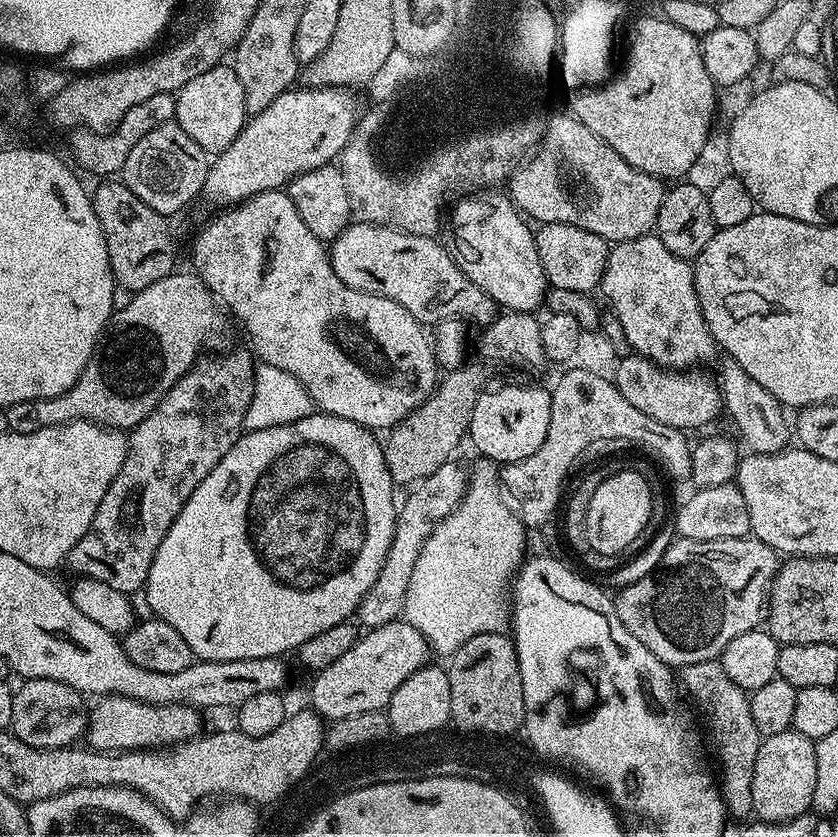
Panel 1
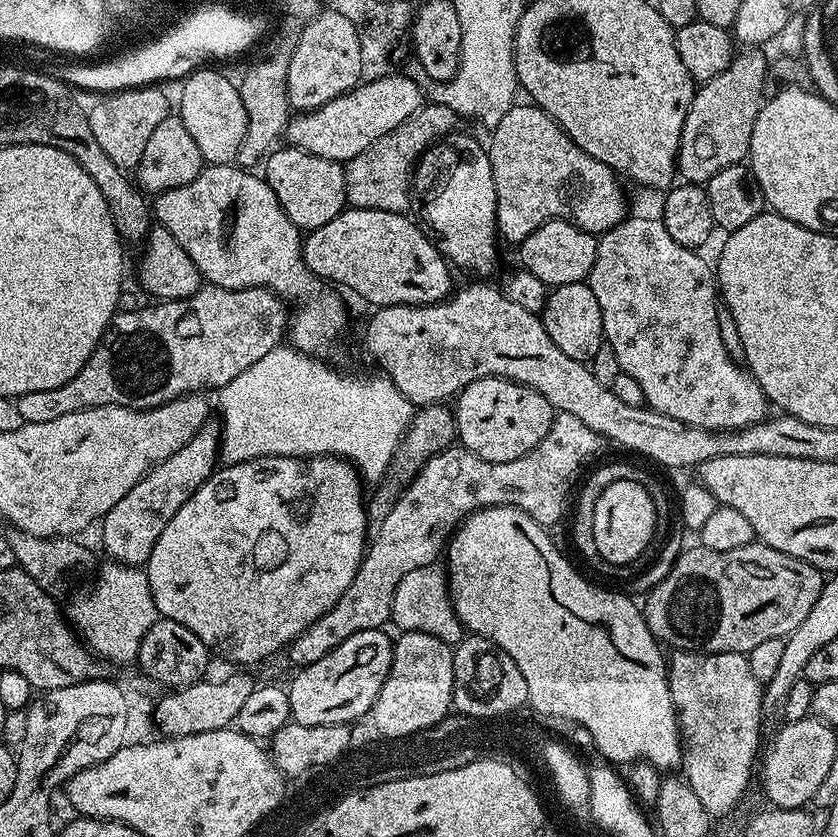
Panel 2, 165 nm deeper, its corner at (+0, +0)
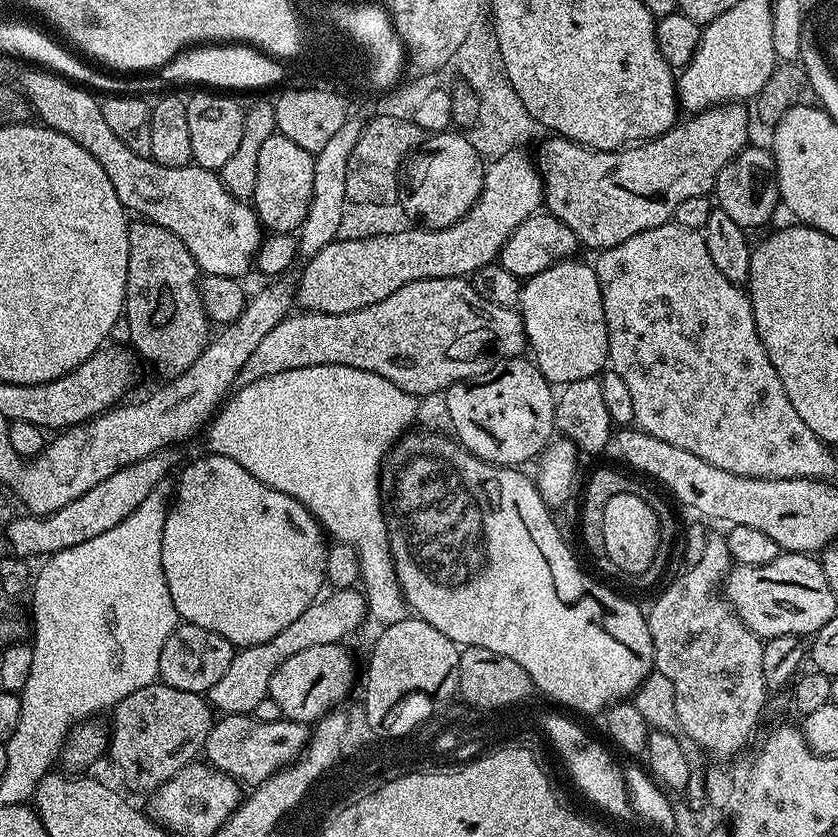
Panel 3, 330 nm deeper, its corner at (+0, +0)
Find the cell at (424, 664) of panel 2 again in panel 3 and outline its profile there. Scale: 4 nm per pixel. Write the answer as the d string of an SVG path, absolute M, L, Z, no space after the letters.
M409 618L402 622L394 622L383 629L384 632L376 640L372 648L372 657L368 660L368 677L364 680L362 696L368 702L369 720L373 725L383 728L385 720L391 715L392 708L400 704L400 700L408 700L415 692L432 692L432 688L440 688L440 696L448 695L458 678L461 649L442 630L434 630L425 620Z

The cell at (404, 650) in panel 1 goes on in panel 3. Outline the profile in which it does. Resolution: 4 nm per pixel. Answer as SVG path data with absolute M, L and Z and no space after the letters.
M343 643L330 646L310 646L310 650L298 650L274 670L274 678L268 683L268 699L278 702L278 710L285 720L297 720L311 725L321 720L337 707L339 700L347 701L356 680L356 664Z

